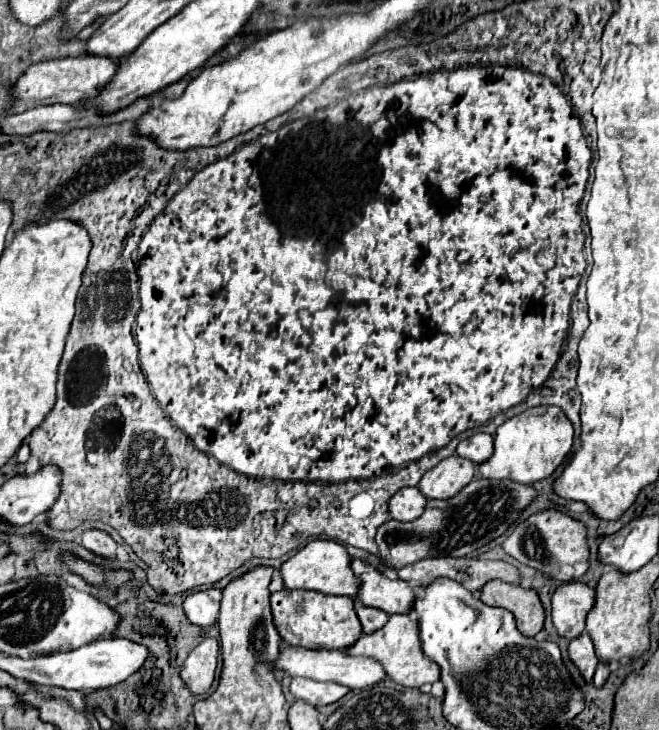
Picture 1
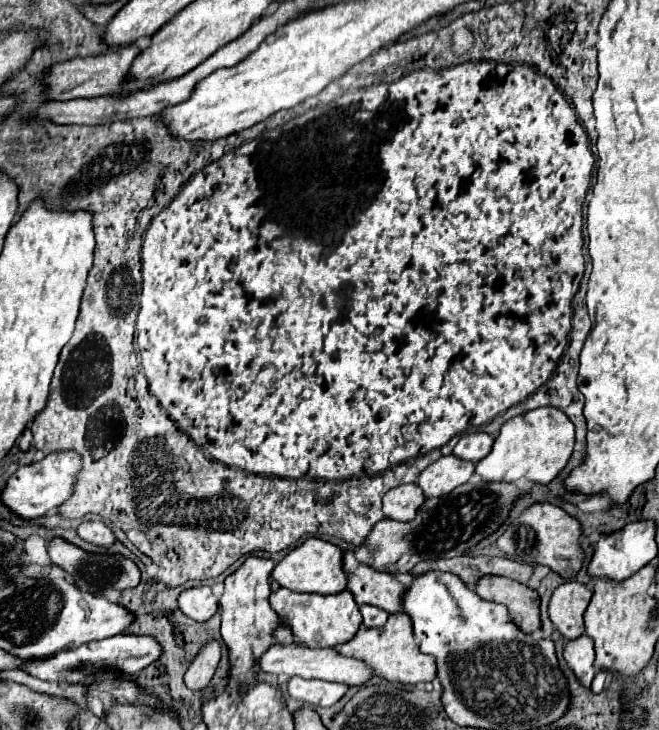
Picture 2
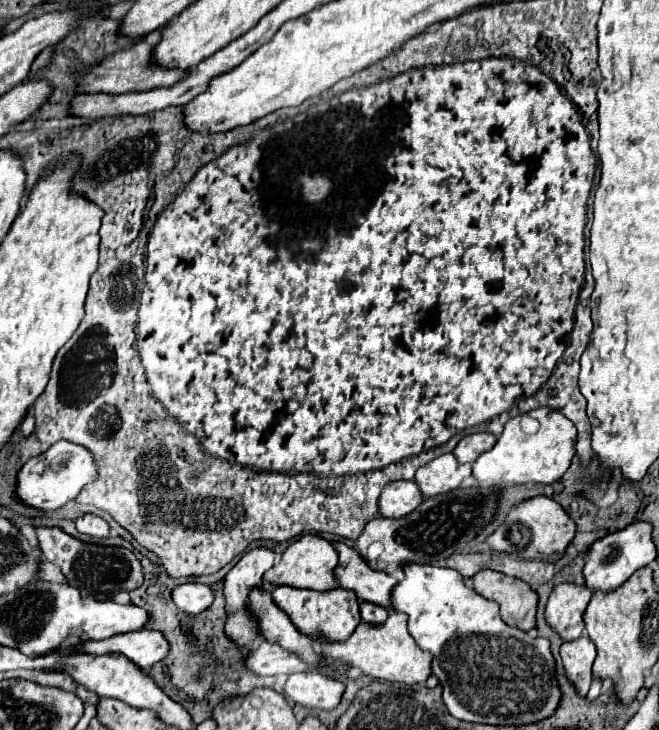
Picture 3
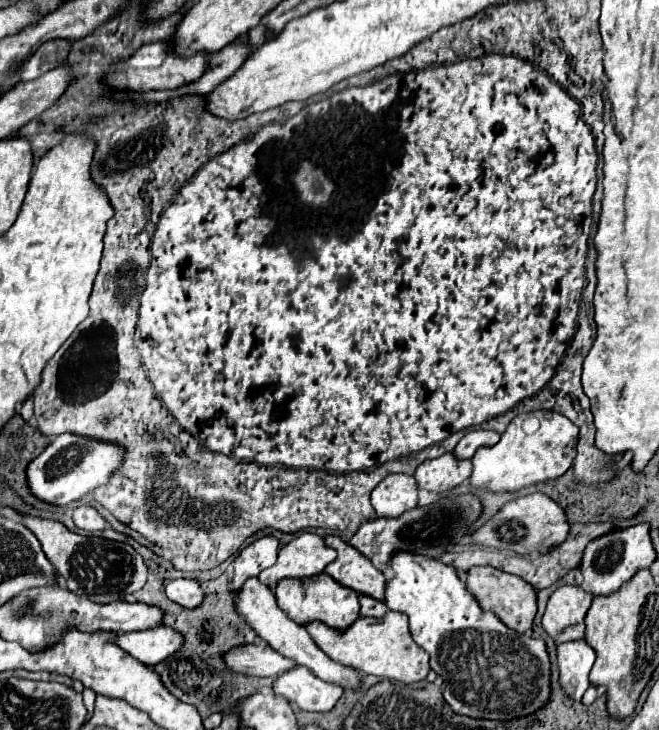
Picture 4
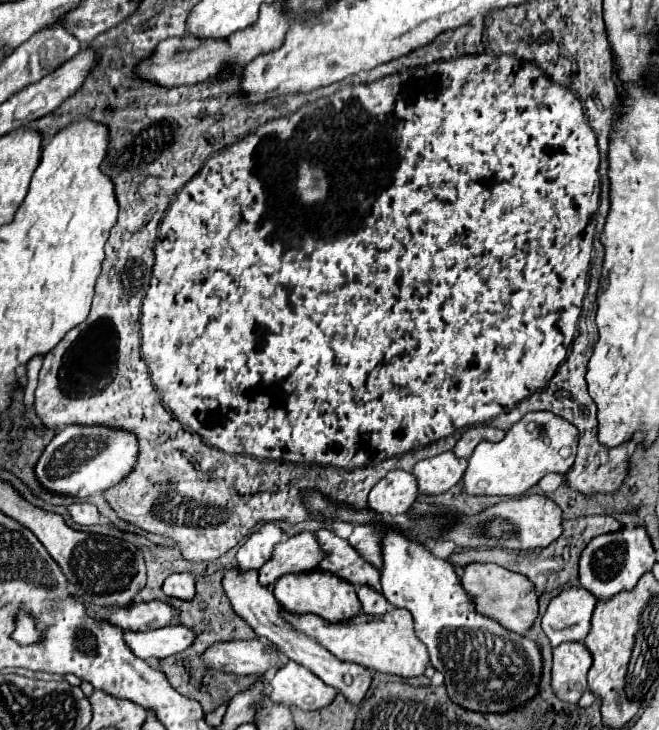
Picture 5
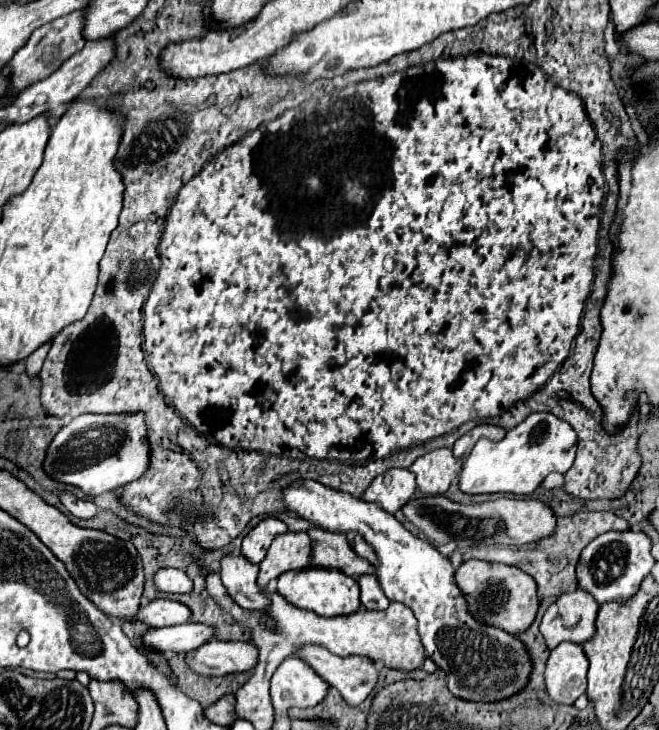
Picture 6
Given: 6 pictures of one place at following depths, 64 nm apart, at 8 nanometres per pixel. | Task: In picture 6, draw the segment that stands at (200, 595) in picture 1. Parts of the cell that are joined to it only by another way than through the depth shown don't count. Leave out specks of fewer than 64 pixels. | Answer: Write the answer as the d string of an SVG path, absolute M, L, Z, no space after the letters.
M160 568L154 574L154 586L158 592L190 592L192 580L184 570L178 568Z

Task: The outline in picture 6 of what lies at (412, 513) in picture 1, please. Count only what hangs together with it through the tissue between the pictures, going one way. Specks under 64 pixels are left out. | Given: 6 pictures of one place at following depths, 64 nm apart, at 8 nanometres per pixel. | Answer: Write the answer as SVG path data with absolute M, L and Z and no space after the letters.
M390 468L388 472L372 480L372 486L364 490L362 498L394 514L410 500L414 492L416 492L416 482L414 482L412 472L404 468Z

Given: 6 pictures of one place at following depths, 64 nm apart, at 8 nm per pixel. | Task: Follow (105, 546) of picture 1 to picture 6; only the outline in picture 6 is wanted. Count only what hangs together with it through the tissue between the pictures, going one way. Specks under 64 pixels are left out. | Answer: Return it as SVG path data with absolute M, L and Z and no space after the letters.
M64 490L60 492L60 502L66 506L66 510L68 510L72 516L82 518L82 520L92 518L92 516L96 516L96 512L98 512L98 508L96 508L90 500L80 500L80 498L76 498L74 494L64 492Z

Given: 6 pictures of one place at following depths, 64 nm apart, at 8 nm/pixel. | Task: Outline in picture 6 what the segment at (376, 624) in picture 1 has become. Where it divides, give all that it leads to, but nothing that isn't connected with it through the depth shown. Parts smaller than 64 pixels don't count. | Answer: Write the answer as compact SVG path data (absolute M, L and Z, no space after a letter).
M374 574L358 576L358 584L360 584L360 600L368 610L386 610L388 608L390 600L384 596L384 592L380 592L380 586L376 584Z

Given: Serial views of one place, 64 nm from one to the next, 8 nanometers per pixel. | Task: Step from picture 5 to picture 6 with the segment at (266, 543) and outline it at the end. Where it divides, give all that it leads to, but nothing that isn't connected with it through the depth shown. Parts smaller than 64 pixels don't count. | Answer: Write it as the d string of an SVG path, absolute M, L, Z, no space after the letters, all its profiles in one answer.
M266 516L262 518L242 540L242 554L252 560L254 564L260 564L266 556L266 550L270 542L274 540L276 534L284 534L288 526L276 518L276 516Z

